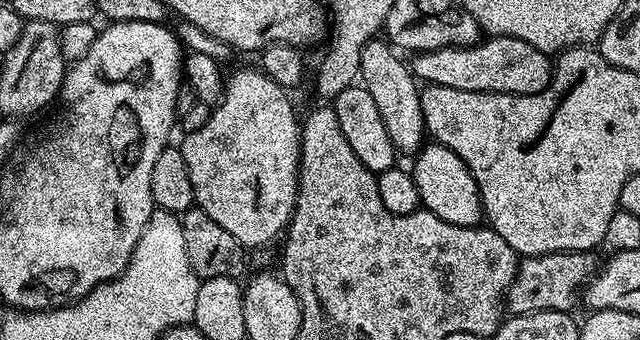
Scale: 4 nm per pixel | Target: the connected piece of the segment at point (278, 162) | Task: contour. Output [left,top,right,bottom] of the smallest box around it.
[181,68,301,251]

